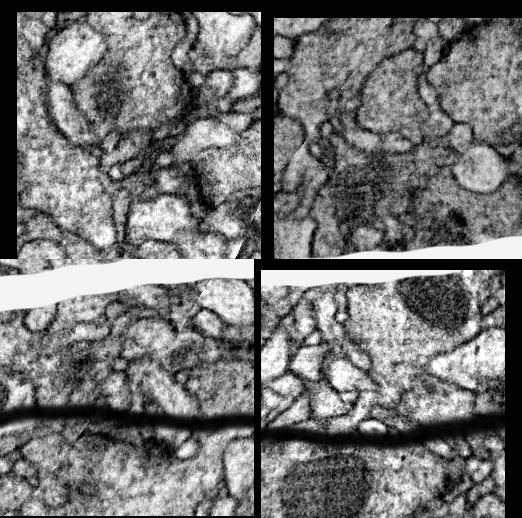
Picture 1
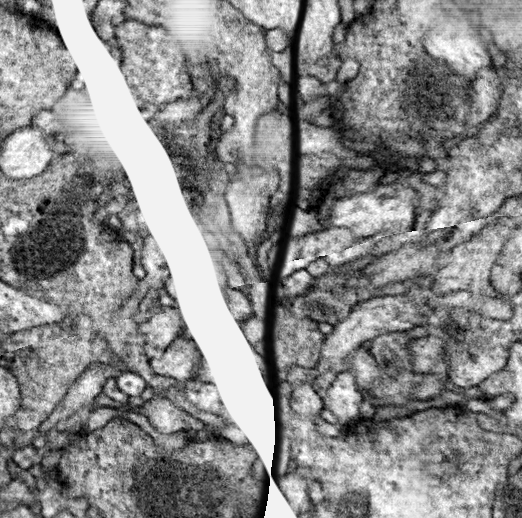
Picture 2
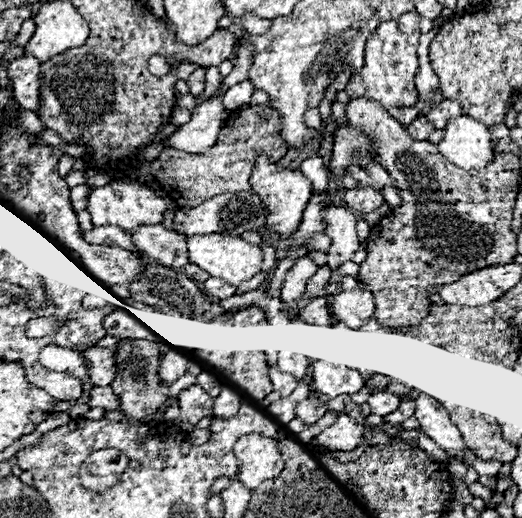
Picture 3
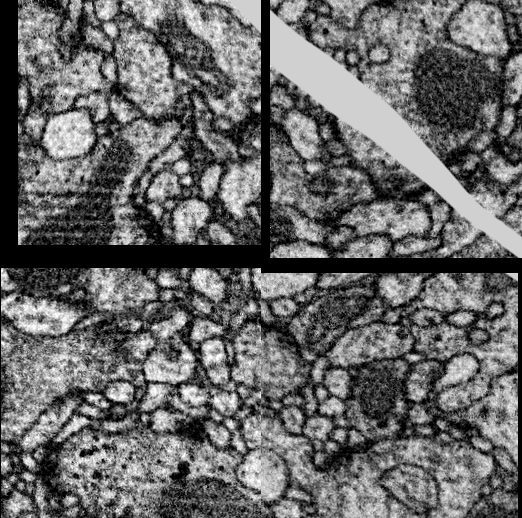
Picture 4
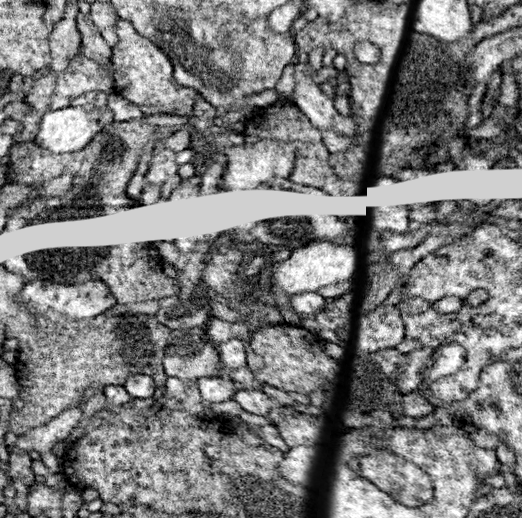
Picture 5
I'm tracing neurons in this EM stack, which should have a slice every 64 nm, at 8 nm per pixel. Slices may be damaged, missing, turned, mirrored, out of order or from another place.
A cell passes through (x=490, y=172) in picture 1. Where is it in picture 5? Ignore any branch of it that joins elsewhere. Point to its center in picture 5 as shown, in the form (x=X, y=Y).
(x=68, y=129)

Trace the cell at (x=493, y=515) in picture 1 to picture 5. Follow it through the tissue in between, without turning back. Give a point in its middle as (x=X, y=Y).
(x=42, y=499)

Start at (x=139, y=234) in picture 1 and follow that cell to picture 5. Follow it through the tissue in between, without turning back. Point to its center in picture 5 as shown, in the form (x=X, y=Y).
(x=381, y=212)

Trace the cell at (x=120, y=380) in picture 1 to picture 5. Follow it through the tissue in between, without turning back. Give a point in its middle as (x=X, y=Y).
(x=414, y=374)

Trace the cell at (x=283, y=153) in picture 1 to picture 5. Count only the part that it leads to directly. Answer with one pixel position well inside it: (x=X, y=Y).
(x=283, y=122)

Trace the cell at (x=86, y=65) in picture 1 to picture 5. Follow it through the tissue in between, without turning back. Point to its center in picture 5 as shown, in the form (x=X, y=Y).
(x=441, y=10)

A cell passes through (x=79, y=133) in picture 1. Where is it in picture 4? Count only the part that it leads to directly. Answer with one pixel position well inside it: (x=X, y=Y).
(x=520, y=72)

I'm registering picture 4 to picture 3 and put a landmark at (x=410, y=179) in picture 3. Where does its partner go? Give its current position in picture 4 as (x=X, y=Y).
(x=118, y=175)

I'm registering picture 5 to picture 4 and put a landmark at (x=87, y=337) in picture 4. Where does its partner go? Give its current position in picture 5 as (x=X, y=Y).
(x=109, y=330)

